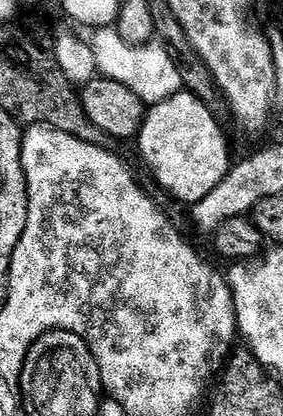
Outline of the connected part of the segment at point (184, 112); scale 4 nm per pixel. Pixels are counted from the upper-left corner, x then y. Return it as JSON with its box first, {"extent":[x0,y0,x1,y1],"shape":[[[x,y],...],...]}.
{"extent":[135,89,229,205],"shape":[[[182,89],[173,96],[152,104],[140,124],[135,137],[137,149],[143,162],[151,170],[151,175],[172,195],[175,199],[180,199],[186,205],[200,203],[206,195],[213,193],[217,186],[229,170],[229,149],[223,137],[223,133],[213,117],[210,109],[202,102],[195,93]]]}

